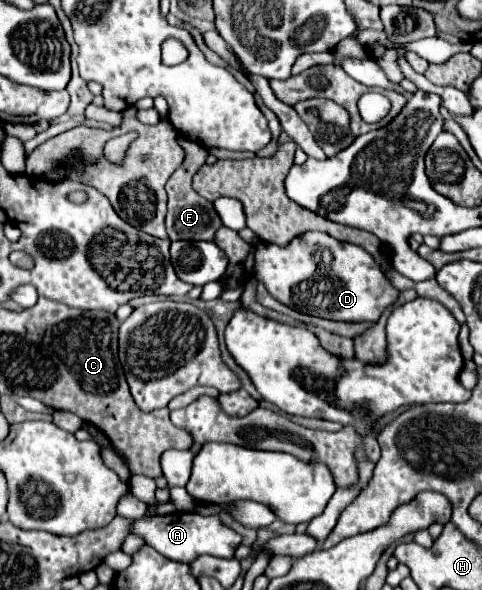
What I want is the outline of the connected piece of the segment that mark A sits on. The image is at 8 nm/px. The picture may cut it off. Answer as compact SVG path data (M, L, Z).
M172 513L172 515L152 515L142 517L134 523L132 533L144 537L146 545L154 547L158 553L162 553L168 559L180 561L180 563L192 563L200 555L212 555L212 557L226 557L230 559L234 555L234 549L240 545L242 537L226 527L218 515L200 515L200 513Z

